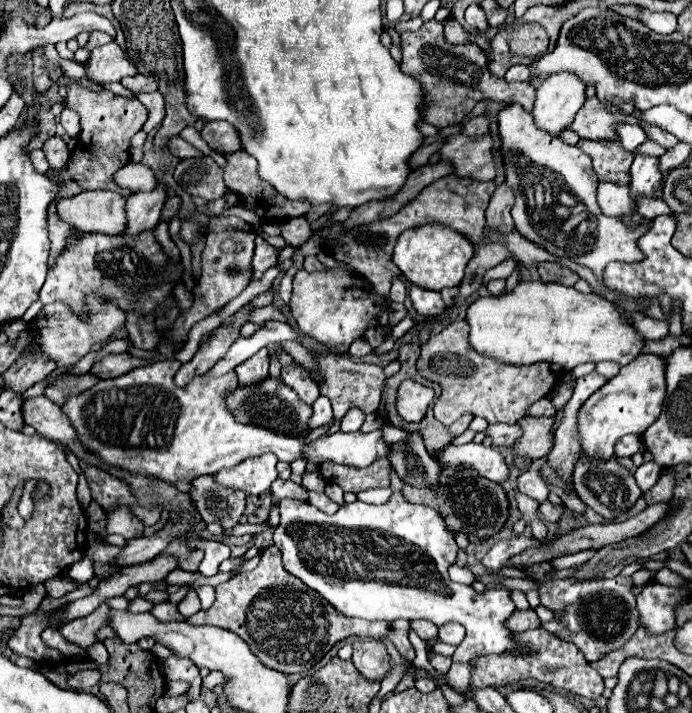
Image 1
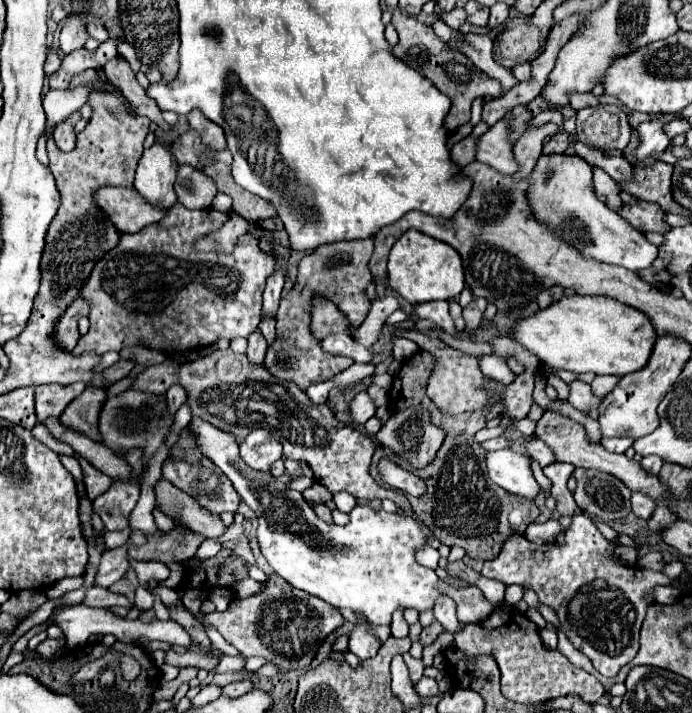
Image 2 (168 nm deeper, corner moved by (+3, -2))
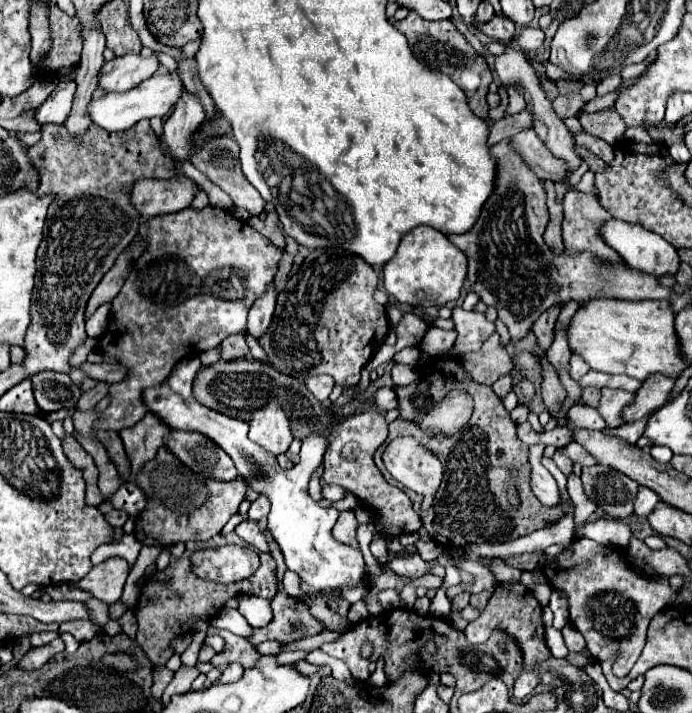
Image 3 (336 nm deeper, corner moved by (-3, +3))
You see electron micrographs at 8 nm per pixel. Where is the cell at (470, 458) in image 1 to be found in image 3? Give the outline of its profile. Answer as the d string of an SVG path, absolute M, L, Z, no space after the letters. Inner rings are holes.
M534 444L530 446L530 466L532 466L532 492L536 494L536 498L544 504L544 506L560 506L562 500L560 500L560 488L554 480L554 476L542 466L540 458L544 454L544 444Z

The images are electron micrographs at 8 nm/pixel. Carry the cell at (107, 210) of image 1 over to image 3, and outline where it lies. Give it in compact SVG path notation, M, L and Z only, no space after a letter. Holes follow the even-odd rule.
M186 176L172 180L138 180L132 188L132 204L144 218L154 218L190 206L198 184Z

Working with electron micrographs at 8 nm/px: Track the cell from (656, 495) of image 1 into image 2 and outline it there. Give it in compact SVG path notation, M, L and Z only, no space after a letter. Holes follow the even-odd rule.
M632 493L632 511L642 517L642 519L648 519L654 511L654 501L652 497L648 497L646 493Z

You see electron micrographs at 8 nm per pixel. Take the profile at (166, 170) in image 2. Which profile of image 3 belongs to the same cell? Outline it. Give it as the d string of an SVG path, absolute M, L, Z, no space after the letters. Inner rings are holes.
M182 90L178 104L174 104L172 114L164 122L164 142L168 144L172 158L186 160L190 156L190 140L204 122L204 116L200 100L188 90Z

